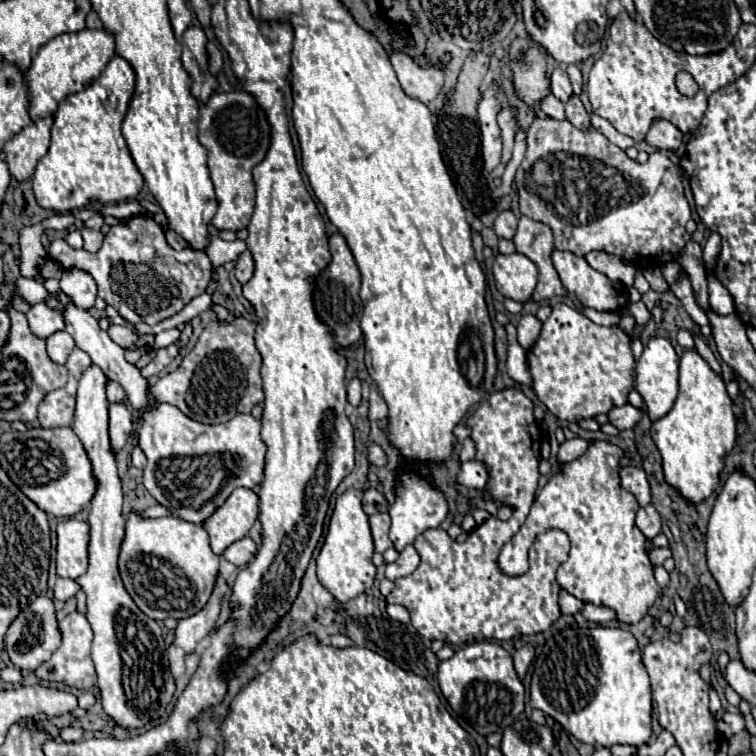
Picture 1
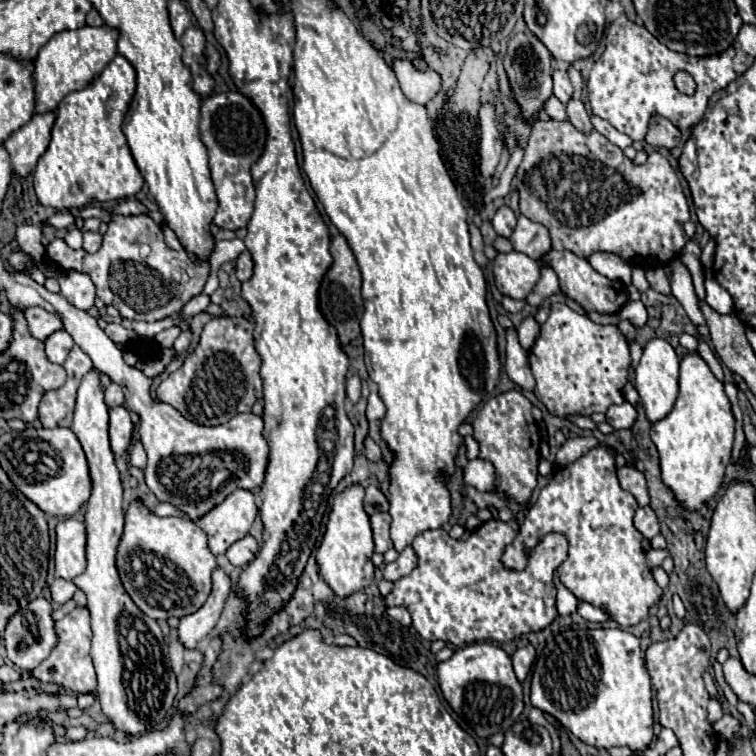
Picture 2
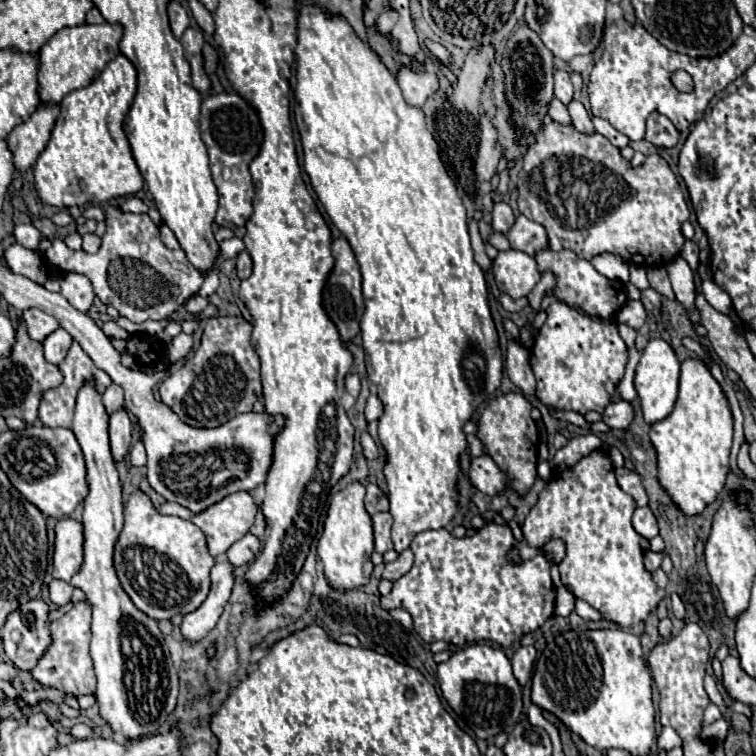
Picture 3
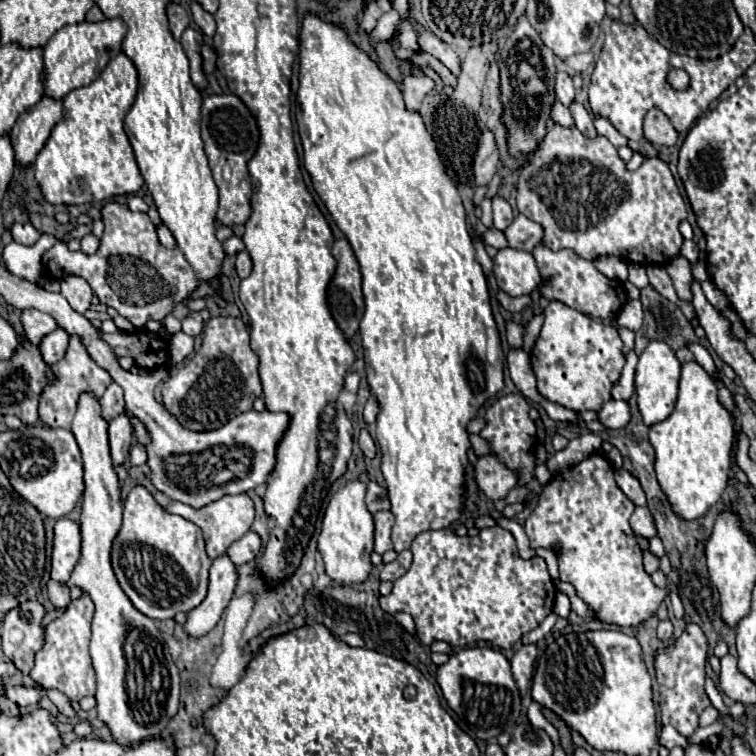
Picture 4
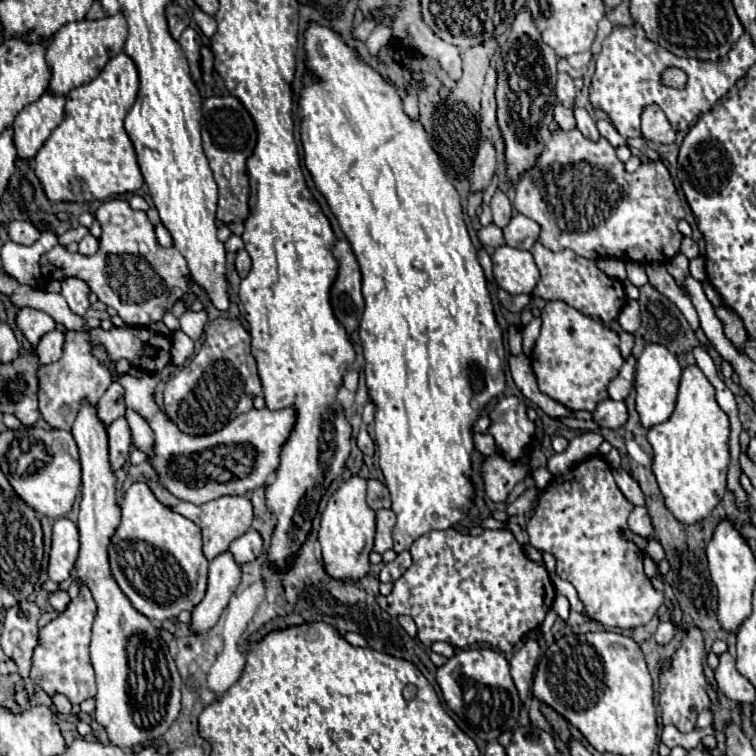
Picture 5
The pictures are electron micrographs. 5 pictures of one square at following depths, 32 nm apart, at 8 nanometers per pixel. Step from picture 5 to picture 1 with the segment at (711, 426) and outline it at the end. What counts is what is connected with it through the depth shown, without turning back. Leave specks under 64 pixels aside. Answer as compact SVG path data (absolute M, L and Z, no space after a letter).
M686 350L679 362L679 392L672 410L652 424L650 436L662 454L664 478L686 500L698 504L712 496L720 482L726 454L736 440L736 416L726 382L696 352Z

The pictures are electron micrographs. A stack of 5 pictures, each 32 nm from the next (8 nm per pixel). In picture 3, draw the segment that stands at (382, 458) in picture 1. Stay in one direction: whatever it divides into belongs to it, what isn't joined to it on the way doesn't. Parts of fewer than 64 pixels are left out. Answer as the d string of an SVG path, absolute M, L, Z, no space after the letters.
M368 432L362 434L362 448L364 448L364 456L366 456L368 460L376 460L376 458L380 456L378 446L376 446L376 442L370 438Z

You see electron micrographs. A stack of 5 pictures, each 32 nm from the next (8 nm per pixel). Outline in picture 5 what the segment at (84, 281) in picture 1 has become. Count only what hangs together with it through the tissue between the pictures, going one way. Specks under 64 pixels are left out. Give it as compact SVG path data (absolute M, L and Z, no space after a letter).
M64 278L62 280L62 296L66 298L72 312L84 316L84 312L90 306L90 300L88 300L90 288L88 288L88 284L84 280L80 280L80 278Z

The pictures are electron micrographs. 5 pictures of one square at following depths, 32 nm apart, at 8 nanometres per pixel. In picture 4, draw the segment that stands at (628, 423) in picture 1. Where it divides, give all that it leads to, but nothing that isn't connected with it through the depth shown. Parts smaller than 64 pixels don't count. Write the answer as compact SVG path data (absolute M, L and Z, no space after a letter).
M612 400L606 402L602 406L602 410L598 412L598 420L606 426L606 428L626 428L626 424L630 422L630 406L624 400Z

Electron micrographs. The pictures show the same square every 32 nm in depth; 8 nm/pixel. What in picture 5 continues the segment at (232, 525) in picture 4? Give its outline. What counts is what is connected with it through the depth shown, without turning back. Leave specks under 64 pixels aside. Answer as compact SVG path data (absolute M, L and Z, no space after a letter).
M224 496L212 502L206 502L204 506L192 506L190 502L178 502L176 506L172 506L174 512L186 516L188 520L192 520L194 524L200 526L202 530L202 538L204 538L204 556L208 560L214 560L218 554L226 552L230 542L240 538L244 532L250 530L254 512L252 512L252 502L248 496Z

